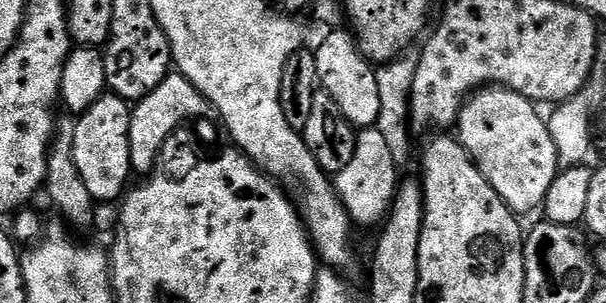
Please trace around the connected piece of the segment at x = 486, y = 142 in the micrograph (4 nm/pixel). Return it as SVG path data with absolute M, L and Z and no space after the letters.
M490 85L466 98L455 124L459 142L473 158L473 164L514 213L533 211L536 207L538 210L559 170L548 122L537 111L538 104L532 99L506 87Z

